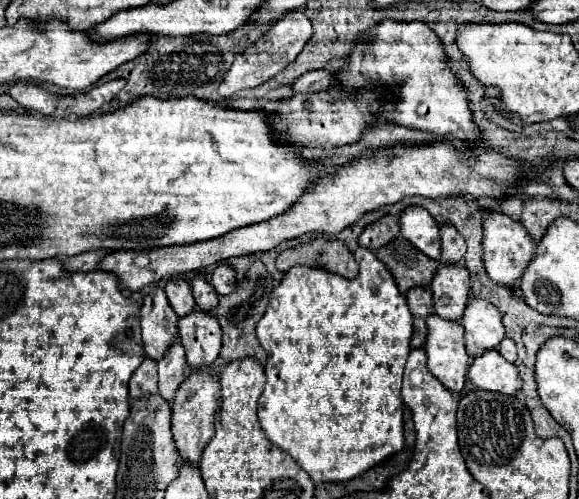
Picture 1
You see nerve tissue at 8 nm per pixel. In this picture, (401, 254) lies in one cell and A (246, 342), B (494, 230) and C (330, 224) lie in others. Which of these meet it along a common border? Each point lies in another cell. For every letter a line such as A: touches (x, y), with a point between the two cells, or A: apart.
A: apart
B: apart
C: apart

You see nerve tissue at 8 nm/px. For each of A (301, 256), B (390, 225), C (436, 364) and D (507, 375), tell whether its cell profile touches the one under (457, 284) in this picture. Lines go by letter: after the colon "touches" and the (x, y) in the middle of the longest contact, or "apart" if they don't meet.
A: apart
B: apart
C: touches (443, 317)
D: apart

